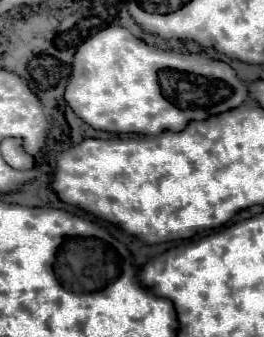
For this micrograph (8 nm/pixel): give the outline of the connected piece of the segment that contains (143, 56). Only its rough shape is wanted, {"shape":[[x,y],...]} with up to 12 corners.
{"shape":[[126,28],[88,38],[64,94],[106,132],[180,132],[248,100],[234,70]]}

